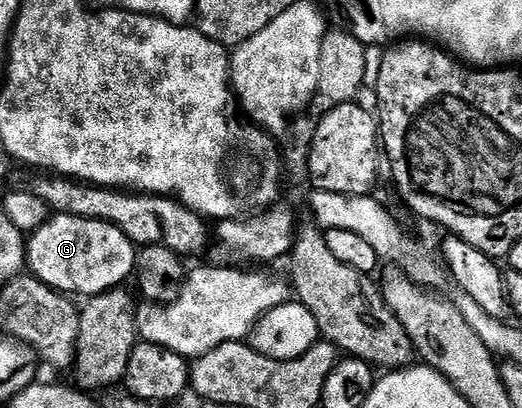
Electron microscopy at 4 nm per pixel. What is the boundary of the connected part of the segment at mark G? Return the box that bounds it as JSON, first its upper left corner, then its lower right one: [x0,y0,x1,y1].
[26,214,136,298]

